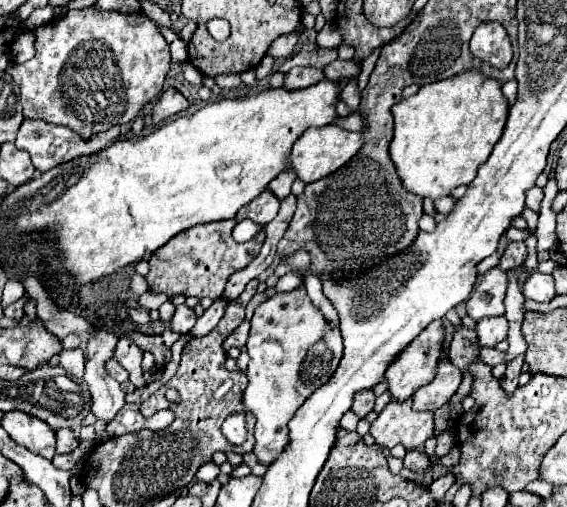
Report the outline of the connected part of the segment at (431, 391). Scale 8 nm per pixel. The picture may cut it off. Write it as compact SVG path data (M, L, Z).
M442 358L434 382L430 382L412 396L414 410L438 410L440 406L450 402L460 382L462 382L462 372L452 362Z

